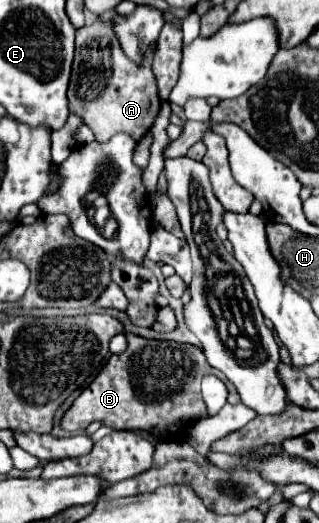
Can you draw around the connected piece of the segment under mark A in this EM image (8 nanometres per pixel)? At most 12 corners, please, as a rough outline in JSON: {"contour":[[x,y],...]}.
{"contour":[[111,21],[77,29],[69,113],[139,141],[161,109],[151,61]]}

